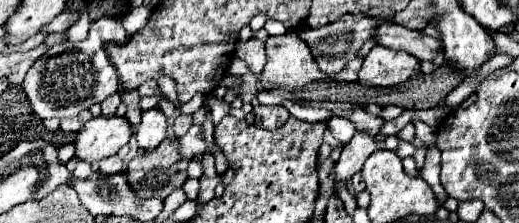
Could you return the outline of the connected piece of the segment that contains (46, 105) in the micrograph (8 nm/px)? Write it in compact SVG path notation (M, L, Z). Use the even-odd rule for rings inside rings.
M102 16L98 20L94 20L90 24L90 30L88 30L88 36L80 42L60 42L56 46L52 46L44 56L40 56L32 66L30 70L26 72L24 76L24 82L22 82L22 88L24 92L28 94L30 98L30 104L32 104L32 110L42 118L70 118L86 108L90 108L92 104L100 104L102 100L106 100L110 94L118 92L118 74L114 70L114 64L110 62L108 54L106 54L106 48L110 44L124 44L128 38L124 26L122 26L122 18L120 16Z

